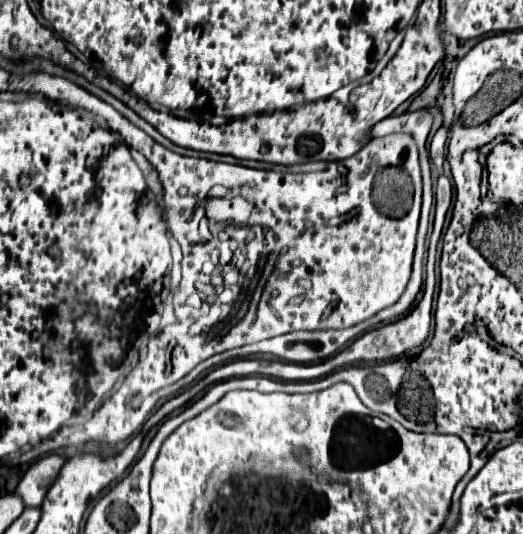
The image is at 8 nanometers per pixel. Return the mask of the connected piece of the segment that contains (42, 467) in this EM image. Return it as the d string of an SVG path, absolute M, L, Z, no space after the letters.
M49 455L39 459L35 465L29 467L29 471L19 481L15 493L21 497L25 507L41 507L41 501L55 481L59 469L63 467L65 459L59 455Z

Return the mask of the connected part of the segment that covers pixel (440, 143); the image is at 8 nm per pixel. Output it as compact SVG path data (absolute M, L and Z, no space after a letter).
M441 127L433 135L433 141L431 141L431 147L429 147L429 157L435 163L435 167L439 167L439 169L443 167L443 161L445 161L445 141L447 141L447 129Z

